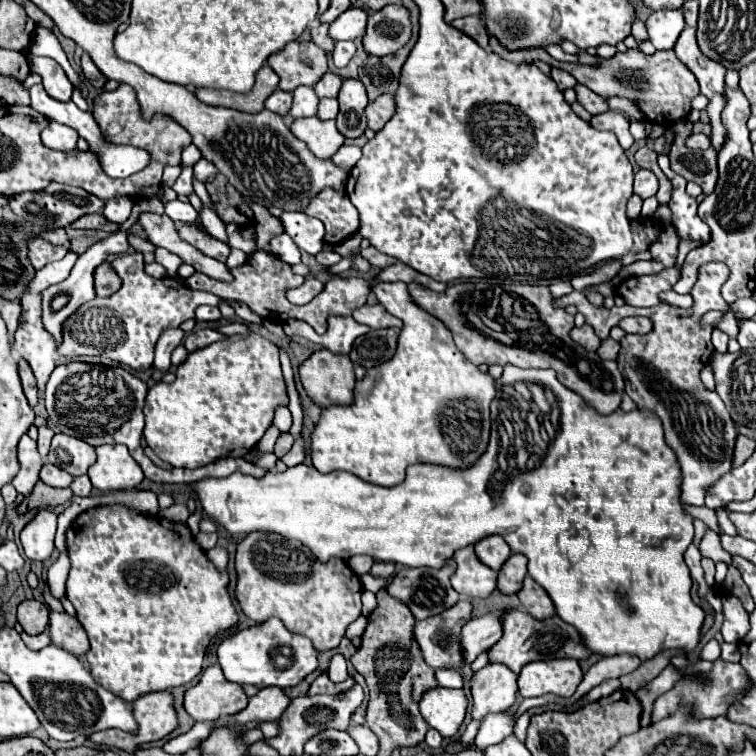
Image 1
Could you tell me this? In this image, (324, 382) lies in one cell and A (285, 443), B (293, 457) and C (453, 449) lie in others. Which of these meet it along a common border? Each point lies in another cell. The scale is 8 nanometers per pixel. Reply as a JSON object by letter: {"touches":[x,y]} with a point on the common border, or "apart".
{"A":"apart","B":"apart","C":{"touches":[344,404]}}

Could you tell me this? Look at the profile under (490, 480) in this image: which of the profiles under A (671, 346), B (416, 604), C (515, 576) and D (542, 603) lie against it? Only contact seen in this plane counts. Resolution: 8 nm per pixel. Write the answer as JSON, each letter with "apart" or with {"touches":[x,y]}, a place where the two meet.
{"A":{"touches":[668,446]},"B":{"touches":[428,565]},"C":{"touches":[524,556]},"D":{"touches":[544,590]}}

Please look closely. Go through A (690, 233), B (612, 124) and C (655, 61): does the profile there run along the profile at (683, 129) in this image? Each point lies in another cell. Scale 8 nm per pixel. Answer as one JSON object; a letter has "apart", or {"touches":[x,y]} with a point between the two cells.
{"A":{"touches":[674,170]},"B":"apart","C":{"touches":[677,122]}}

